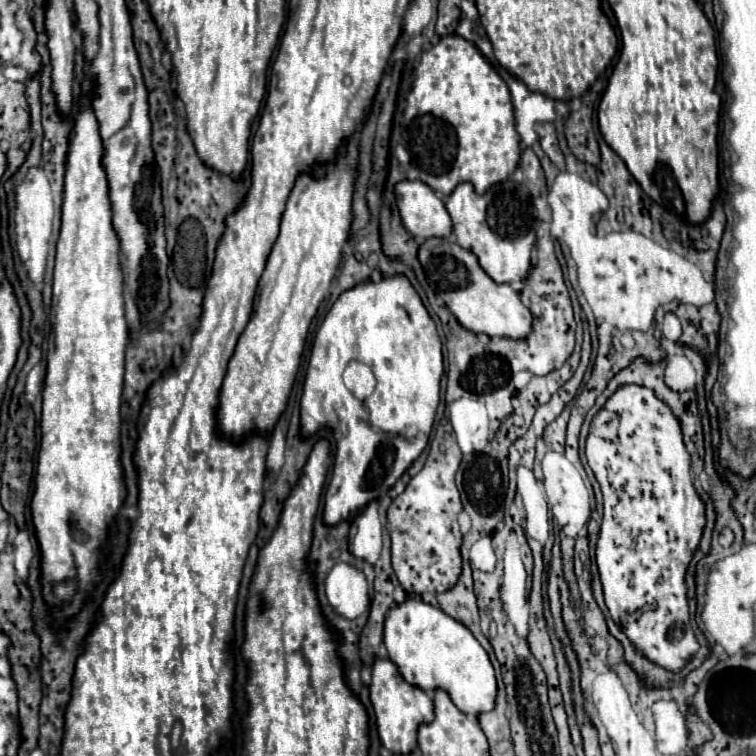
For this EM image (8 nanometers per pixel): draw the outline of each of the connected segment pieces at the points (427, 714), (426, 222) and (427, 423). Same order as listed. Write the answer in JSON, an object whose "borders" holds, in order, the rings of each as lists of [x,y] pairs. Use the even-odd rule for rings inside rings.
{"borders":[[[[377,659],[373,663],[373,681],[371,681],[371,703],[375,709],[375,717],[377,717],[377,731],[381,737],[381,743],[385,749],[389,749],[393,755],[409,755],[415,751],[417,747],[417,729],[421,723],[431,723],[433,721],[433,699],[429,693],[415,689],[413,685],[407,685],[401,677],[399,671],[395,669],[395,663],[391,663],[389,659]]],[[[401,181],[395,185],[397,205],[407,231],[421,239],[449,237],[451,217],[443,201],[423,181]]],[[[405,275],[383,277],[379,283],[363,281],[339,295],[315,335],[301,397],[303,435],[313,435],[319,427],[329,425],[335,431],[337,441],[335,465],[331,475],[333,479],[329,481],[325,493],[325,523],[335,525],[351,513],[363,509],[373,499],[381,499],[389,491],[389,487],[393,487],[395,481],[421,455],[433,429],[439,405],[441,377],[443,353],[435,321],[427,313],[419,293],[413,289]],[[353,359],[369,365],[375,373],[377,387],[367,399],[357,399],[343,383],[343,369]]]]}

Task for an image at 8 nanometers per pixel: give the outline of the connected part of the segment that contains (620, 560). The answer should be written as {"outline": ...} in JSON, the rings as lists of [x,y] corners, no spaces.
{"outline":[[[627,385],[625,389],[617,389],[605,407],[617,413],[621,421],[619,439],[617,443],[611,443],[589,433],[585,447],[589,467],[601,485],[605,501],[603,523],[597,541],[597,565],[605,603],[613,621],[625,629],[627,637],[645,657],[669,671],[679,671],[699,649],[689,623],[685,571],[705,527],[705,505],[693,489],[689,473],[691,457],[687,449],[683,449],[679,421],[675,421],[675,415],[671,409],[667,409],[667,405],[663,405],[663,401],[655,399],[651,389]]]}

